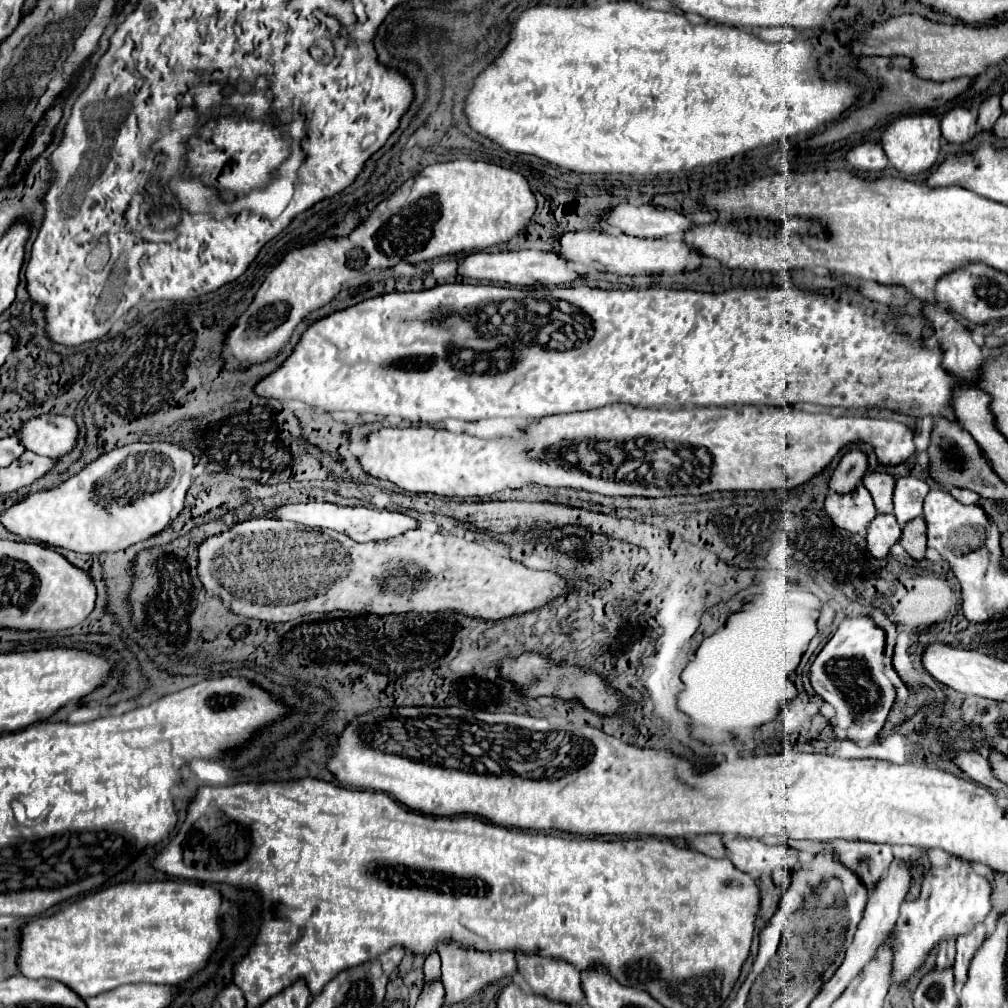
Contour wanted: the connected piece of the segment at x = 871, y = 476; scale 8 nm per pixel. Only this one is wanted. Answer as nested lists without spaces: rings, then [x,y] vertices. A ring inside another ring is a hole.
[[[866,473],[864,487],[870,491],[878,513],[892,513],[894,479],[888,473]]]

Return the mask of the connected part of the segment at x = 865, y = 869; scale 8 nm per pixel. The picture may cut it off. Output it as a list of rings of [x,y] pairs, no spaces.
[[[836,839],[832,843],[810,843],[804,841],[802,847],[808,853],[818,853],[822,849],[834,849],[840,855],[840,861],[844,861],[846,867],[856,871],[856,875],[864,881],[868,889],[872,889],[880,877],[884,875],[886,867],[892,863],[892,847],[890,845],[878,845],[868,841],[844,841]]]

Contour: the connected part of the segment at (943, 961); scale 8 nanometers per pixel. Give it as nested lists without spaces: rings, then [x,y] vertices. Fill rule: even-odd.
[[[942,941],[942,945],[938,945],[938,959],[936,959],[936,969],[946,969],[954,963],[954,941]]]

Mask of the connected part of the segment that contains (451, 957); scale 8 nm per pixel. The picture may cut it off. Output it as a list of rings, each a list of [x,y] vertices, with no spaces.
[[[442,941],[438,955],[442,959],[442,983],[446,987],[446,1005],[470,999],[482,987],[502,979],[504,975],[516,975],[514,953],[480,953],[476,949],[464,949],[462,945],[456,945],[456,941]]]

